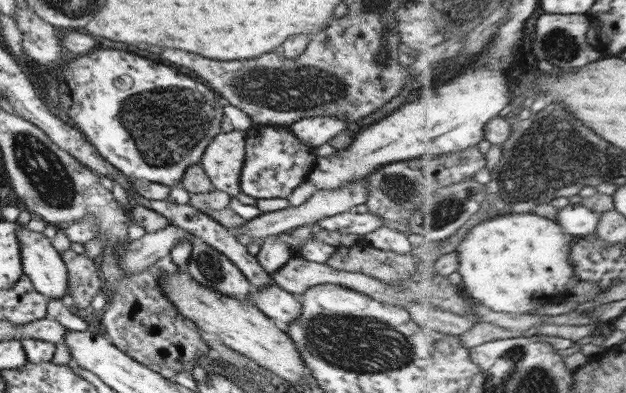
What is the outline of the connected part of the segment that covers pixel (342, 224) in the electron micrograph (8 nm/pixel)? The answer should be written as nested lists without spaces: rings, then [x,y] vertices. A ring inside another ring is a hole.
[[[356,211],[343,212],[331,217],[324,217],[317,221],[322,229],[339,231],[342,234],[354,233],[367,235],[384,225],[384,219],[371,212],[358,213]]]

